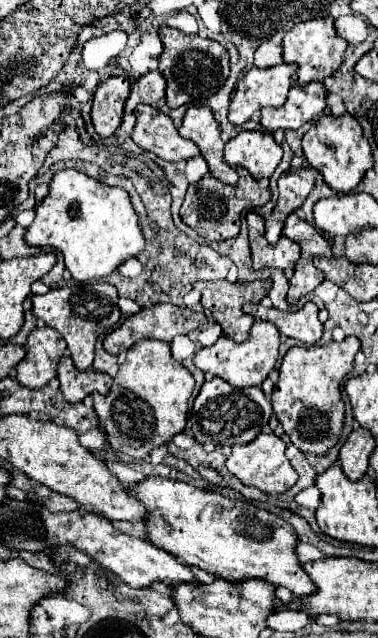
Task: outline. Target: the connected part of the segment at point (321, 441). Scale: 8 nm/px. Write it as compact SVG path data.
M349 336L343 342L331 342L327 346L295 346L287 350L279 368L279 382L275 384L271 404L285 434L301 452L321 456L339 442L345 420L345 404L341 400L339 386L351 372L359 350L361 344L355 336Z

